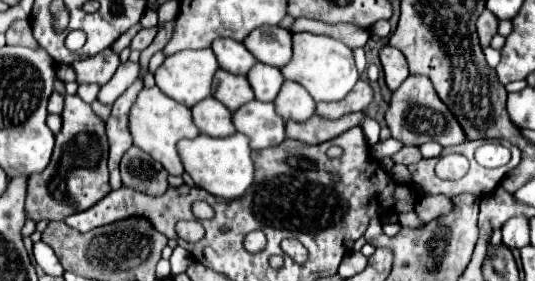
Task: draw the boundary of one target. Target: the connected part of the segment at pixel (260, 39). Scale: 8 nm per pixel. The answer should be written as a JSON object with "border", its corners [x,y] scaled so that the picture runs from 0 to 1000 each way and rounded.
{"border":[[[488,93],[484,107],[473,107],[454,157],[477,206],[492,228],[507,228],[514,242],[529,242],[536,214],[544,214],[548,149],[544,114],[525,93]]]}

